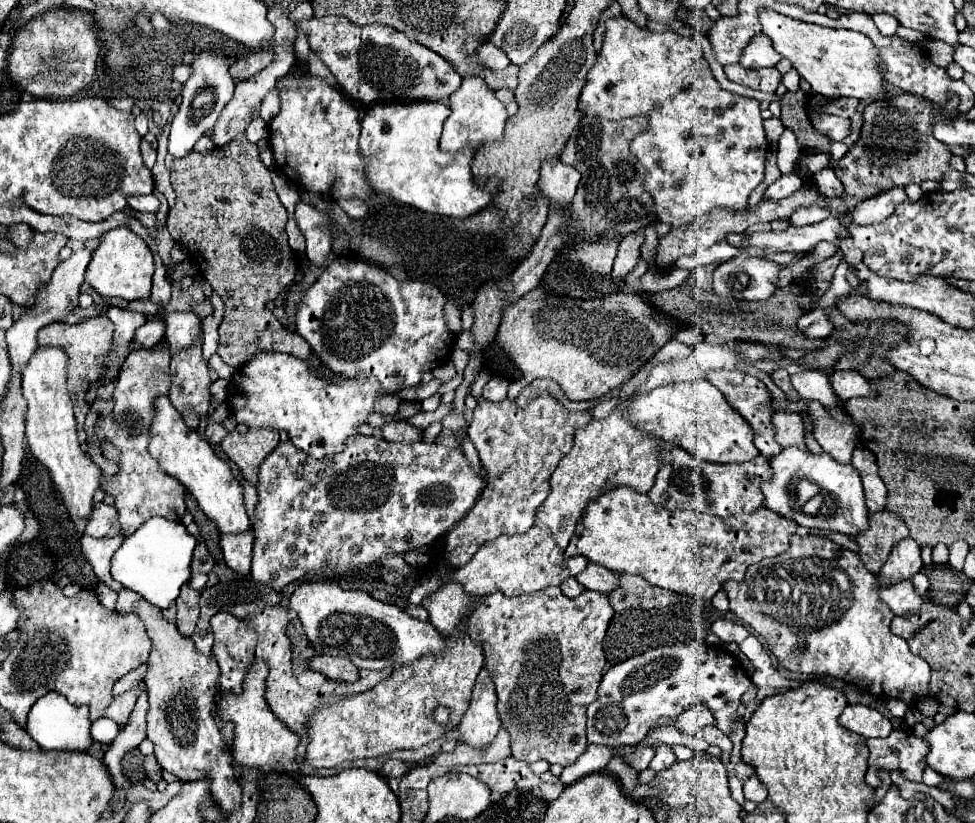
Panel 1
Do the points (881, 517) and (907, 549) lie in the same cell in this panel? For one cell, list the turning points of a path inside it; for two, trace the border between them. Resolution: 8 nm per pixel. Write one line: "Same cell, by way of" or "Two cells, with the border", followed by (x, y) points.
Two cells, with the border (876, 576), (886, 563), (890, 552), (896, 547), (896, 544), (909, 537)

